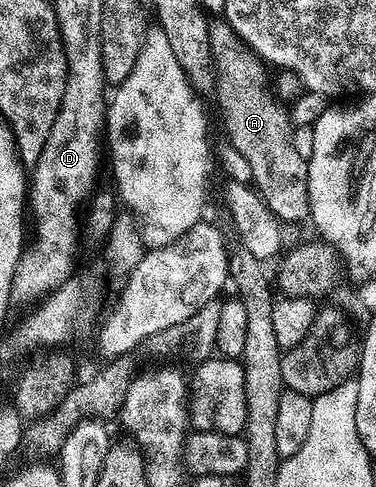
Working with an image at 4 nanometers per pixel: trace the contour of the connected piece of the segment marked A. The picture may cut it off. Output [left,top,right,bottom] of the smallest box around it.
[209,18,310,224]

